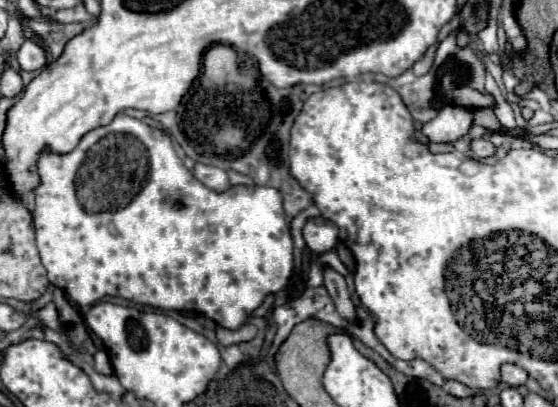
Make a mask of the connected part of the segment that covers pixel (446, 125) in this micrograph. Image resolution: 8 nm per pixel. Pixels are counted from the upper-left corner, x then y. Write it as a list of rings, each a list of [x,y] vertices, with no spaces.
[[[444,106],[434,120],[422,126],[422,134],[430,142],[454,142],[472,126],[472,110],[462,106]]]

